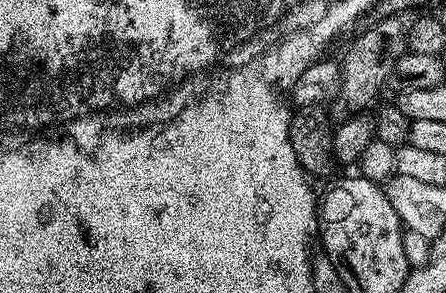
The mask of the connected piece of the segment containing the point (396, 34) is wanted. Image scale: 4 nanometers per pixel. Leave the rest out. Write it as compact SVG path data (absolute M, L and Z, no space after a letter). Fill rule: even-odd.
M407 16L381 17L373 22L369 29L362 30L349 43L348 50L344 53L340 72L340 93L330 105L333 114L344 113L340 115L349 118L365 112L369 108L367 105L383 91L384 84L389 84L394 63L406 52L406 34L410 28Z

